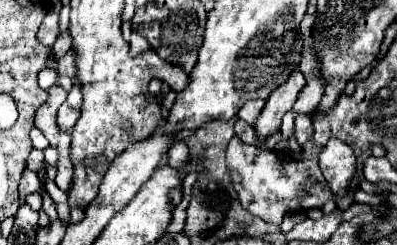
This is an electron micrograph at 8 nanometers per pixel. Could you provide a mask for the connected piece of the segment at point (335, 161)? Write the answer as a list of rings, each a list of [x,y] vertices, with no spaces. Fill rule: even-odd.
[[[330,139],[320,153],[320,171],[324,173],[332,193],[336,197],[344,197],[356,173],[356,157],[352,147],[340,139]]]

